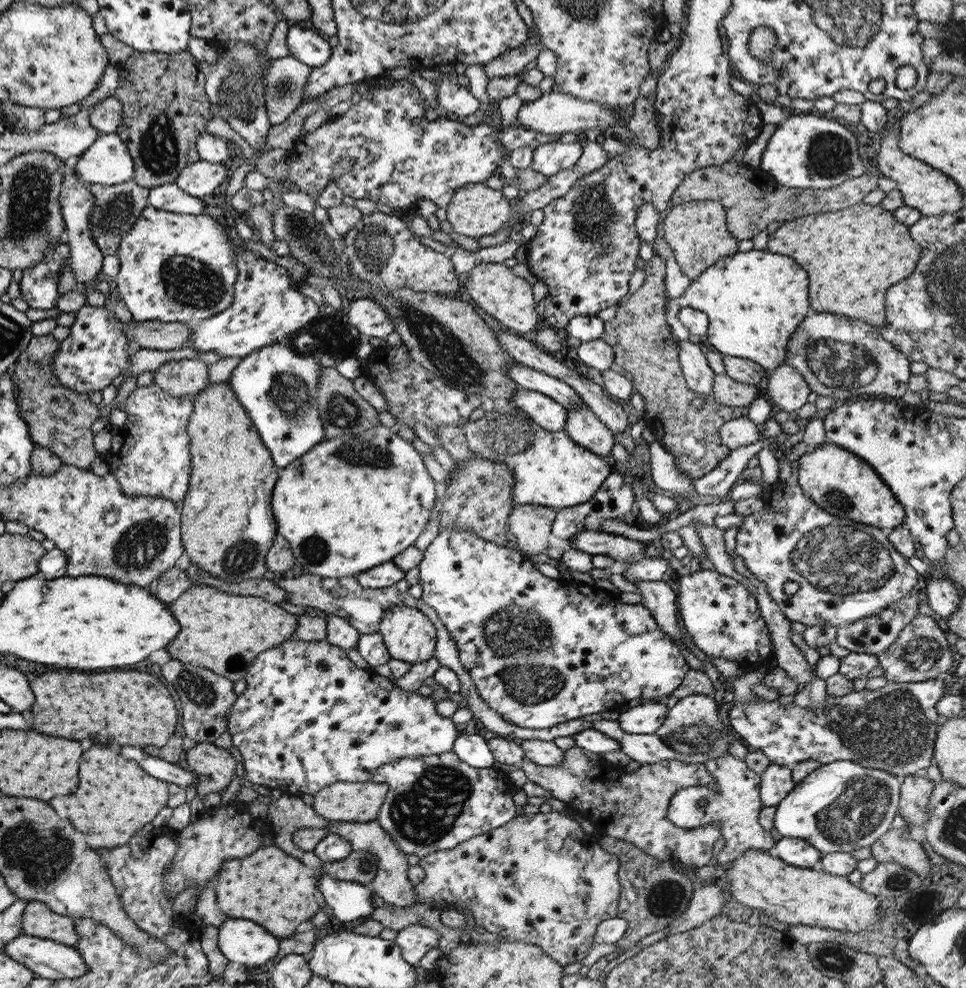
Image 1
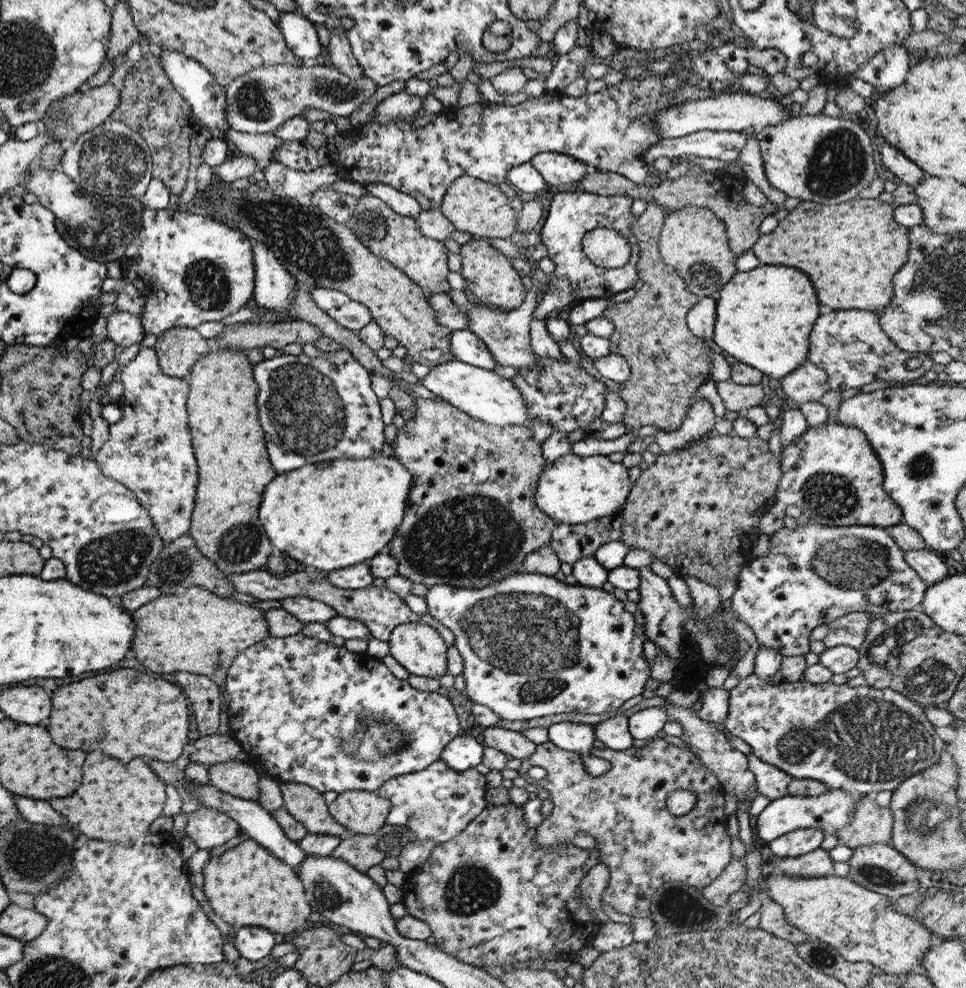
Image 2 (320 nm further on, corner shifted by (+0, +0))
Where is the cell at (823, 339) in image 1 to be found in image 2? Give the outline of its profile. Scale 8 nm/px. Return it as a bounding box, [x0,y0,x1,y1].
[806,309,932,393]

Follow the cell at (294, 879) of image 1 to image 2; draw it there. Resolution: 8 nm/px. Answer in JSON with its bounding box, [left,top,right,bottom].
[203,839,311,939]

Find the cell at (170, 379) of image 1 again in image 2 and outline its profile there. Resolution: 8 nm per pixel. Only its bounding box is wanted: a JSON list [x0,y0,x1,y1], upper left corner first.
[152,327,210,378]

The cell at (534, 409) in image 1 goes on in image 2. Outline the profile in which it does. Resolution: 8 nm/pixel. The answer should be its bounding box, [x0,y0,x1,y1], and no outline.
[409,360,552,444]

